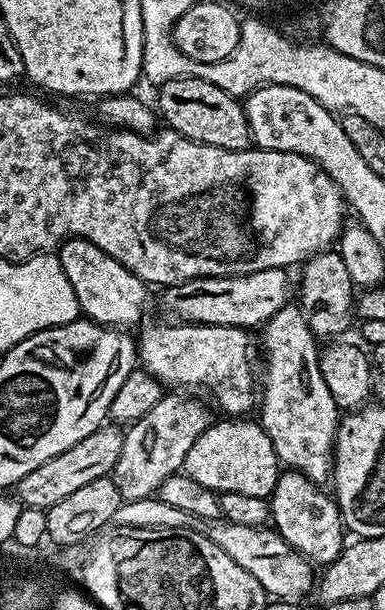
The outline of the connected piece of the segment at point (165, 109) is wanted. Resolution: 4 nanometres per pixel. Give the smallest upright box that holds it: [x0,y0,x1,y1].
[158,77,252,151]

